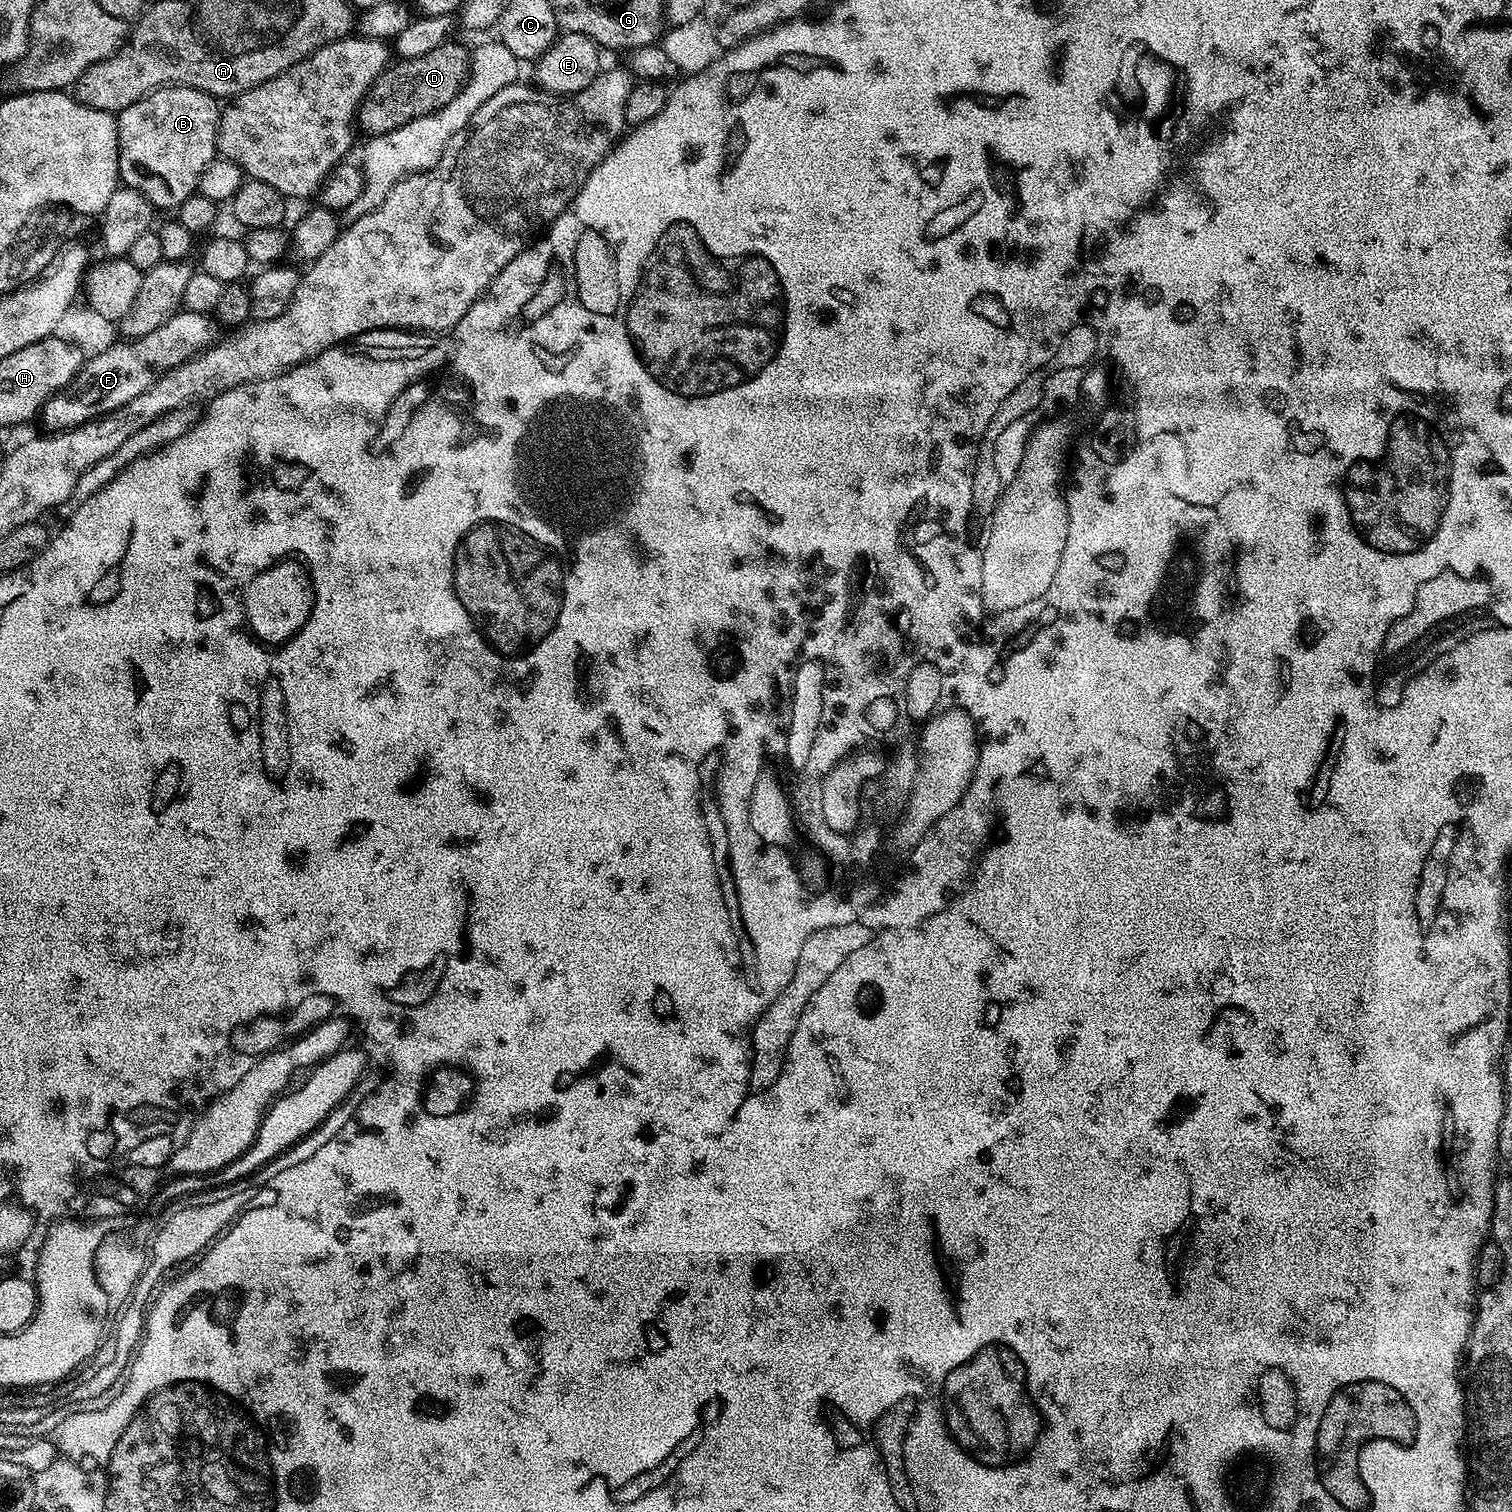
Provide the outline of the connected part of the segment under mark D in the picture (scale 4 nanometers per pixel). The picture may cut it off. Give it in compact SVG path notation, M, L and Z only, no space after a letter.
M445 42L428 54L419 55L409 60L397 59L385 68L381 76L368 88L358 113L358 128L365 132L365 137L390 134L414 118L422 118L434 110L442 110L468 78L470 52L460 44Z

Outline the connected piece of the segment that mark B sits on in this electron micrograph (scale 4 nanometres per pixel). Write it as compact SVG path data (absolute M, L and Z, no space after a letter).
M179 86L158 88L149 96L134 102L134 106L126 106L126 110L116 116L116 147L123 187L138 190L151 202L153 209L179 208L182 202L186 202L186 198L199 189L202 170L206 170L206 166L217 159L216 135L221 111L217 97L202 90Z

